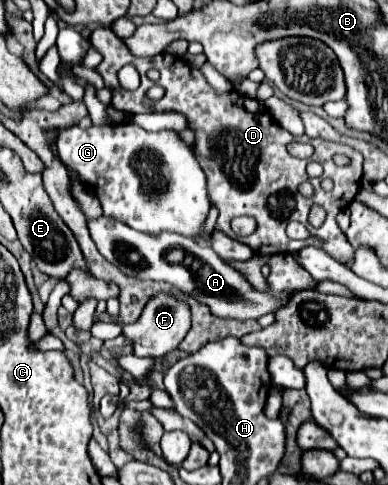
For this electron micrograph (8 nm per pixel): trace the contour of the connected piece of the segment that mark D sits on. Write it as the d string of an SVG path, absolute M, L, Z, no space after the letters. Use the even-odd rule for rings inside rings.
M95 28L91 32L91 44L93 48L103 56L103 62L97 66L99 74L105 80L105 86L111 88L113 92L113 102L111 106L129 112L129 114L139 114L139 112L157 112L157 110L177 110L185 114L189 128L197 136L197 144L193 146L195 156L207 174L207 188L209 188L209 200L219 208L219 220L217 226L221 232L225 232L231 238L237 238L239 242L247 244L255 254L261 256L271 256L271 254L297 254L307 246L317 246L323 252L327 252L331 258L335 258L341 264L353 262L353 248L347 240L347 236L341 232L341 228L335 222L335 216L339 214L341 208L347 208L347 204L353 202L353 198L359 192L361 184L361 154L349 146L337 144L337 142L327 142L327 140L313 140L309 136L293 138L287 130L283 130L267 112L263 104L257 100L251 100L247 96L241 96L237 92L227 92L227 94L215 94L215 90L205 82L203 74L195 68L191 68L183 58L177 58L173 54L157 54L151 58L141 58L133 56L129 48L125 48L125 42L117 38L109 28ZM123 64L133 64L141 76L141 86L137 90L125 90L119 80L117 72L123 68ZM157 68L161 72L159 82L153 82L147 78L147 70ZM159 84L165 88L165 96L161 100L151 100L147 98L147 90ZM299 140L299 142L309 142L315 152L307 160L293 158L287 152L287 144ZM333 154L345 154L349 156L347 166L335 166ZM309 162L319 162L323 166L323 176L321 178L309 178L305 172L305 166ZM331 178L335 182L335 188L331 192L325 192L321 188L321 180ZM301 182L311 182L313 184L313 196L307 198L299 194L297 186ZM317 204L325 208L327 216L325 222L319 228L313 228L309 224L309 210L311 206ZM237 216L253 216L257 220L257 230L251 236L237 236L231 230L231 220ZM297 220L301 222L315 238L307 242L291 240L285 234L287 222Z

